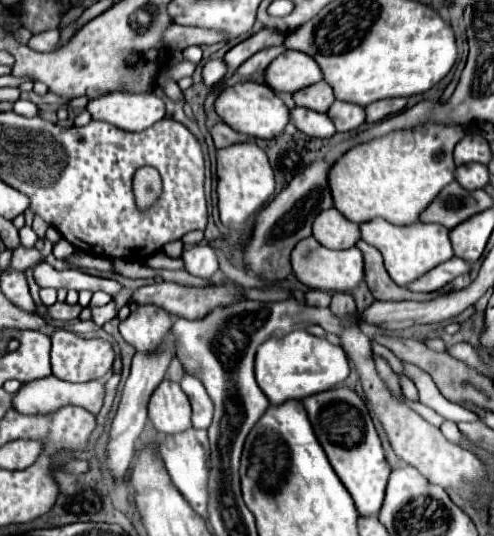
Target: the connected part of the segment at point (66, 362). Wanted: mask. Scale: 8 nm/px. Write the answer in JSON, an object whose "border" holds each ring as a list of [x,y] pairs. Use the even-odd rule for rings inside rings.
{"border":[[[56,329],[52,333],[52,349],[50,349],[50,363],[52,375],[70,383],[84,383],[92,379],[104,377],[114,363],[114,349],[112,343],[106,339],[84,339],[68,329]]]}

